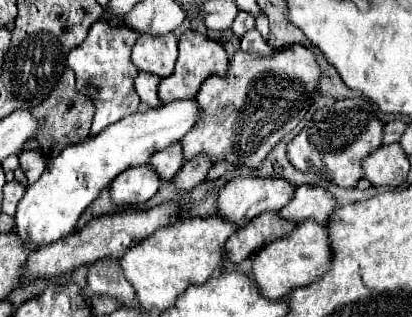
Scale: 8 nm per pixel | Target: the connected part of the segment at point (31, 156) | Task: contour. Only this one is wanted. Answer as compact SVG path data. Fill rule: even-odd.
M23 151L19 155L19 167L25 171L27 181L35 183L39 179L39 175L43 173L43 169L45 169L45 159L39 151Z

